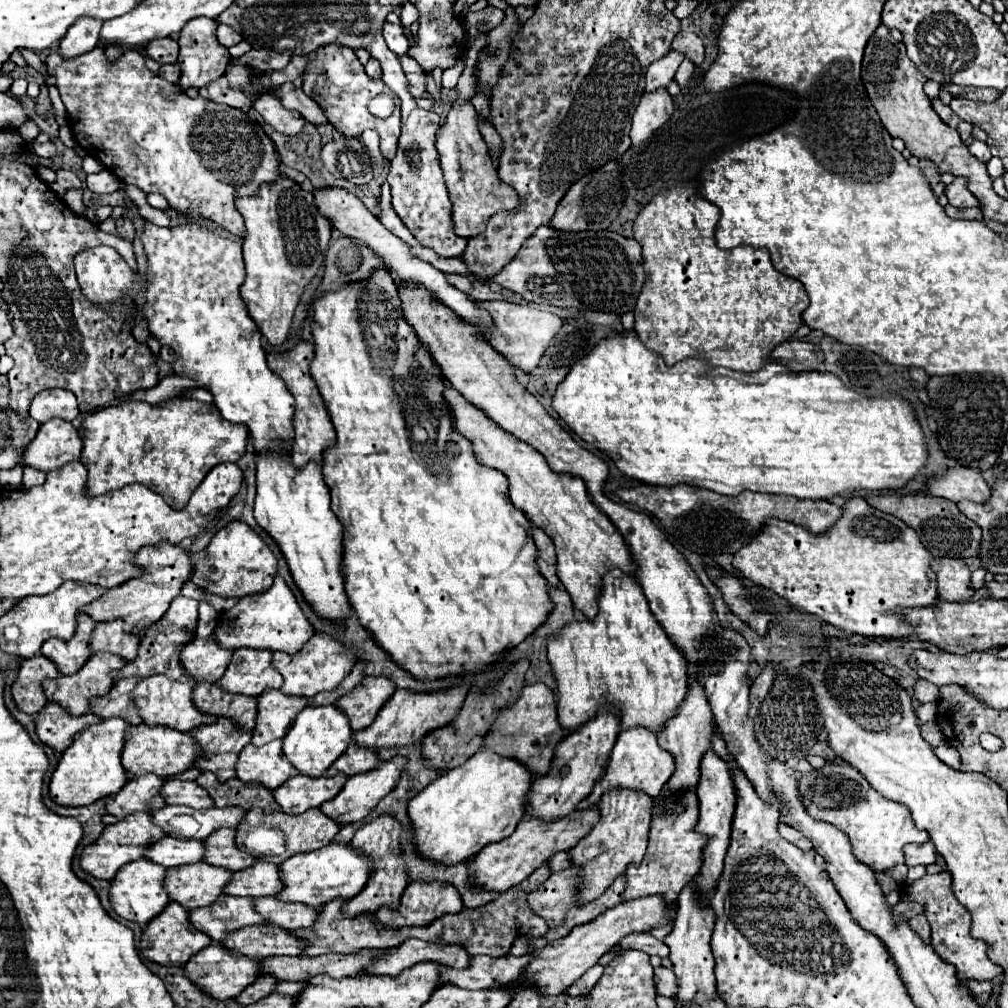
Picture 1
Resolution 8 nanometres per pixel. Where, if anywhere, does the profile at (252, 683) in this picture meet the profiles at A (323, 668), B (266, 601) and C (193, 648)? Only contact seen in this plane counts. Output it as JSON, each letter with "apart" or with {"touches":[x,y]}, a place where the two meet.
{"A":{"touches":[276,670]},"B":{"touches":[253,648]},"C":{"touches":[227,667]}}

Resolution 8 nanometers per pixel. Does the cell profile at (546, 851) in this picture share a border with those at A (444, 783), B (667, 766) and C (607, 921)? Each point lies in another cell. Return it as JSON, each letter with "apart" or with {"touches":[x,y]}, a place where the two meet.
{"A":{"touches":[498,840]},"B":{"touches":[588,807]},"C":"apart"}

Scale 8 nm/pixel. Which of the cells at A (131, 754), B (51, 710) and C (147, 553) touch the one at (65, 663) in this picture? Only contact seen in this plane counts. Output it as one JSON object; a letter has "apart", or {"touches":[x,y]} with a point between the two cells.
{"A":"apart","B":"apart","C":{"touches":[89,616]}}

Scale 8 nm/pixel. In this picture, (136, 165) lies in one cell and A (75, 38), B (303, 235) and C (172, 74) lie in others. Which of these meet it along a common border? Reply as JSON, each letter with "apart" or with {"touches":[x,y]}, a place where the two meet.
{"A":{"touches":[75,57]},"B":{"touches":[241,216]},"C":{"touches":[165,79]}}

